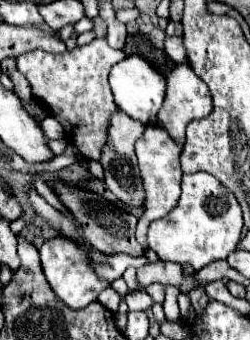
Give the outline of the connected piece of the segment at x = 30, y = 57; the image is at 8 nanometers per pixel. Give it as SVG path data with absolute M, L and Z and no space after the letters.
M95 38L83 48L77 46L73 50L65 50L63 54L31 50L17 56L17 68L29 80L33 96L49 108L49 112L63 126L67 140L87 160L99 160L103 146L107 144L111 116L115 110L119 110L113 102L107 74L113 66L111 62L121 62L123 58L125 54L111 48L105 38Z

